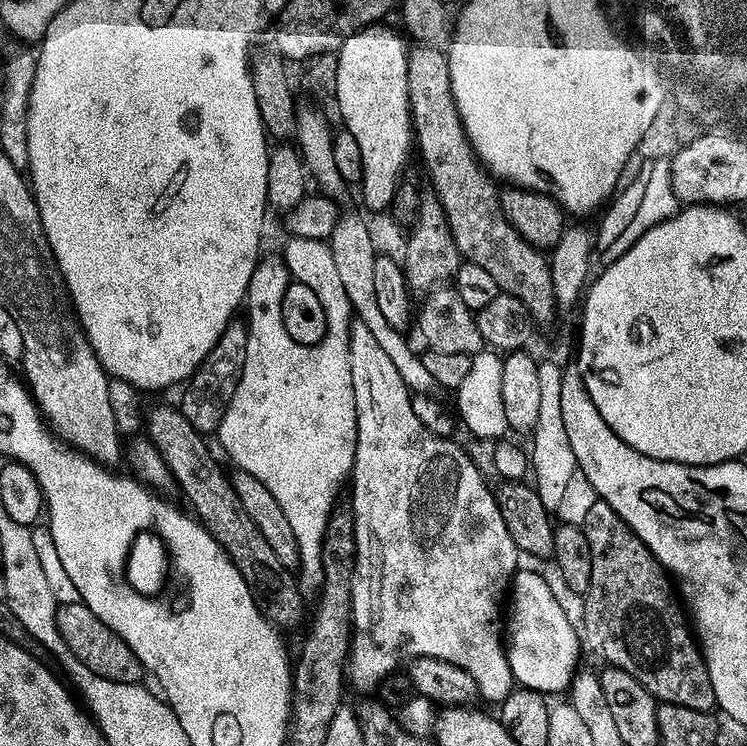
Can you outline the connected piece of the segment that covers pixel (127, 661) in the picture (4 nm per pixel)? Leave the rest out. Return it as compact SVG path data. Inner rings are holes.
M83 602L61 603L56 609L56 621L64 645L103 680L138 684L145 679L143 676L146 676L146 669L138 654L134 654L128 643L114 630L110 630L110 626L106 626L106 622L102 622L102 618L90 610L90 606Z

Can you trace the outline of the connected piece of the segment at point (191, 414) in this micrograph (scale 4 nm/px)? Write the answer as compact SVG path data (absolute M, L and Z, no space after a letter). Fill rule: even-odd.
M233 322L224 329L224 333L214 342L210 354L200 363L200 367L192 373L187 381L188 389L184 397L178 401L180 413L183 414L201 434L215 433L220 427L220 420L228 404L234 398L236 387L240 381L240 372L244 369L246 358L246 342L248 341L248 329L243 323Z

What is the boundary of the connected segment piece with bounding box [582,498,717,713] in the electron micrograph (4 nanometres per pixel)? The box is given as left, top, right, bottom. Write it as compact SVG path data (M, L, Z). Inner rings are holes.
M598 498L594 506L590 506L590 514L586 514L582 527L589 540L590 558L593 560L593 572L590 574L590 584L586 593L587 647L589 644L594 651L601 652L608 659L609 665L626 670L637 679L651 684L650 691L657 701L678 703L700 713L711 713L717 707L714 686L710 686L708 668L694 639L693 629L686 619L685 609L678 603L669 573L664 571L663 565L656 560L652 551L605 500Z

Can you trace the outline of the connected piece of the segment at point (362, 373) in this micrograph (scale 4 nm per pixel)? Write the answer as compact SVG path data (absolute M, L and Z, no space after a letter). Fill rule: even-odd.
M358 318L351 321L348 330L348 357L350 358L350 382L354 386L354 402L356 403L356 461L354 461L354 463L352 464L352 471L350 473L350 488L352 484L352 509L350 509L350 515L355 521L356 550L354 557L354 565L356 564L356 569L353 570L352 576L350 575L351 627L354 629L354 631L351 633L351 651L348 653L346 665L347 679L349 681L352 679L353 686L356 687L358 691L360 691L360 694L368 694L379 687L381 680L386 679L389 674L394 671L397 671L397 669L401 667L400 659L402 659L403 656L406 656L405 658L433 656L434 658L438 659L455 661L458 666L464 667L465 670L469 672L470 677L474 678L474 682L477 683L477 686L479 688L479 695L481 697L484 698L485 696L486 699L493 700L493 702L505 700L505 698L512 693L514 687L514 679L511 672L510 662L508 661L506 644L505 641L502 639L502 628L500 632L500 603L502 603L503 600L505 603L506 593L509 591L510 585L513 581L513 576L518 571L518 564L516 564L516 556L518 557L516 540L514 538L510 538L510 530L506 530L506 522L502 518L499 506L496 504L496 498L493 489L491 487L488 489L488 484L486 481L484 481L483 474L480 473L478 469L476 469L475 462L472 461L471 458L468 457L467 454L464 453L463 450L460 449L454 441L447 440L446 437L440 436L444 434L441 434L439 431L426 427L426 425L422 422L422 418L420 418L418 414L414 412L414 406L412 405L412 397L414 393L412 389L406 386L406 382L402 380L402 374L398 372L398 366L396 365L396 360L394 359L394 356L391 356L391 354L388 353L387 350L383 347L385 347L385 345L381 342L381 340L379 340L378 338L374 338L374 334L370 330L370 326L366 326Z

